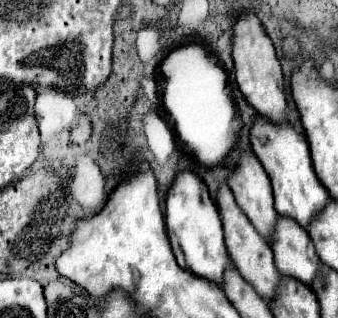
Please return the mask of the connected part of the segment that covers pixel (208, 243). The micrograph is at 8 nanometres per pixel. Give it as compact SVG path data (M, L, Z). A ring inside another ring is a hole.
M185 169L179 171L165 195L165 231L173 249L177 263L217 285L223 283L223 273L231 263L227 247L223 243L223 229L217 205L213 203L207 185L197 177L197 173Z

